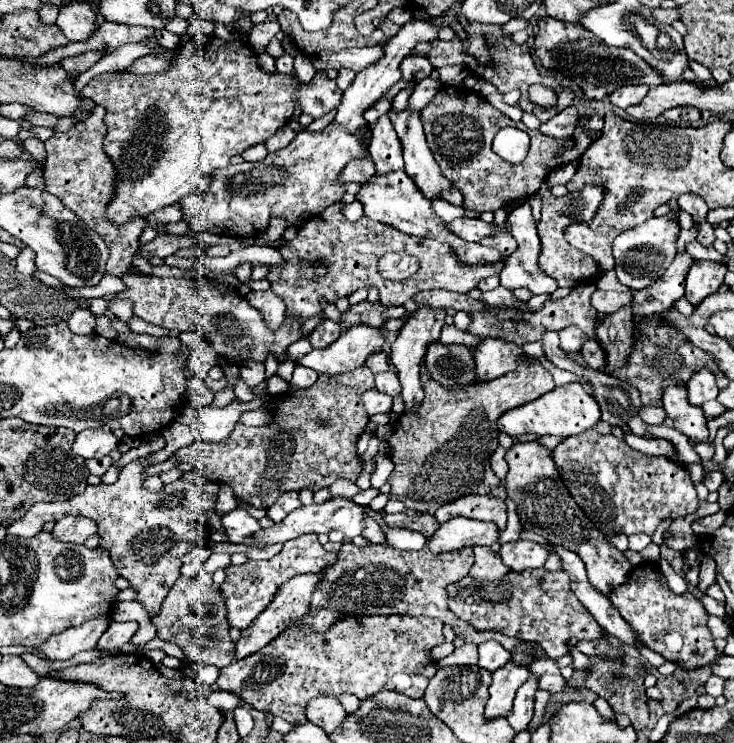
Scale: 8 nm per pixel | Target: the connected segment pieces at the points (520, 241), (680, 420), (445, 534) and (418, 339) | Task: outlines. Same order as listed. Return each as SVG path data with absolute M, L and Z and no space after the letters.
M527 203L515 207L509 217L507 217L507 231L515 237L517 241L517 251L511 253L507 259L505 259L505 265L503 265L503 271L499 273L501 277L501 285L505 289L517 289L517 287L527 287L533 295L541 295L541 293L547 293L551 295L555 289L557 289L557 281L539 273L539 265L537 265L537 259L539 259L539 235L537 235L537 223L531 215L531 209Z
M681 385L667 387L663 391L661 401L663 401L663 409L665 409L667 417L671 417L675 421L673 427L677 431L687 435L689 439L707 441L709 431L707 431L707 423L703 417L703 409L689 403L687 387L681 387Z
M457 517L439 527L439 531L429 539L429 549L433 553L445 553L463 547L493 545L497 541L499 541L497 525Z
M417 309L407 319L405 327L399 331L397 341L391 347L391 363L397 369L397 375L399 375L399 381L401 381L401 387L403 387L401 395L403 395L407 409L417 409L419 401L423 401L423 383L421 383L421 377L419 377L419 369L421 369L423 357L427 353L427 347L439 339L439 333L441 333L441 327L443 327L443 317L445 317L443 309Z

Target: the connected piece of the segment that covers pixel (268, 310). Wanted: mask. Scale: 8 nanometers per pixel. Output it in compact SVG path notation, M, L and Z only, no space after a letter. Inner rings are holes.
M267 289L267 291L251 291L247 297L245 297L257 311L261 311L265 315L265 321L271 325L271 327L281 327L283 325L283 319L285 319L285 303L279 301L279 297Z

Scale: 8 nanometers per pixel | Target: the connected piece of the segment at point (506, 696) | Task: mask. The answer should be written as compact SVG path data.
M507 663L503 665L503 669L493 673L493 681L489 687L489 701L485 705L487 721L509 717L513 709L515 691L527 681L527 677L529 677L529 669L515 663Z

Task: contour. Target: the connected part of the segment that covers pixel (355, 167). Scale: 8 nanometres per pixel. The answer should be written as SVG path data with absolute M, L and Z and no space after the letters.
M369 153L363 159L353 159L345 165L343 173L339 173L341 183L363 183L367 177L375 175L375 163Z

